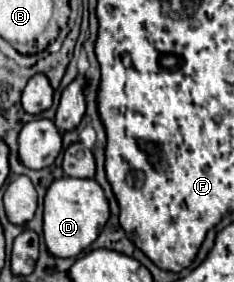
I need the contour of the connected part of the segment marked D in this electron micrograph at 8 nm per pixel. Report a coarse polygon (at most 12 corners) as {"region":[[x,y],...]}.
{"region":[[56,179],[44,199],[44,241],[76,257],[110,205],[96,179]]}

